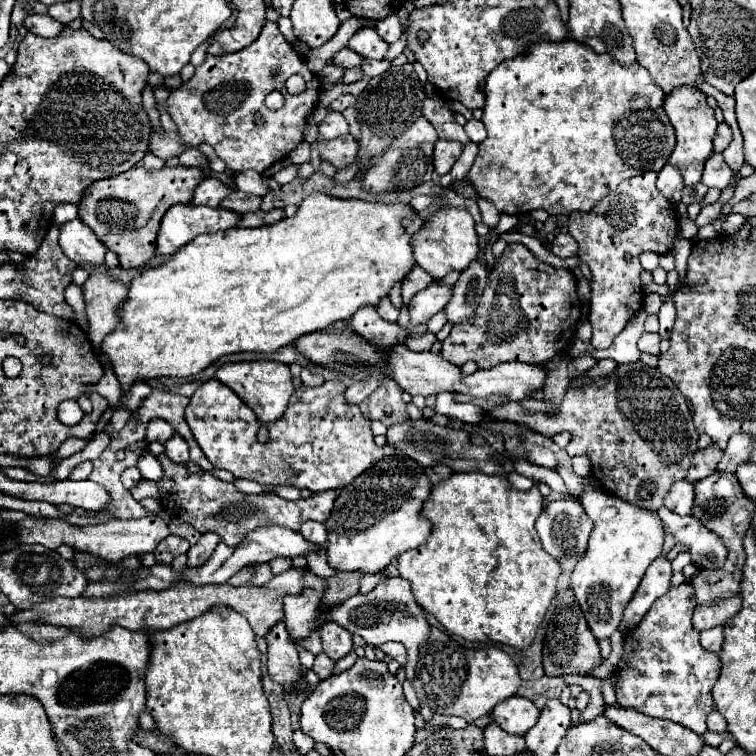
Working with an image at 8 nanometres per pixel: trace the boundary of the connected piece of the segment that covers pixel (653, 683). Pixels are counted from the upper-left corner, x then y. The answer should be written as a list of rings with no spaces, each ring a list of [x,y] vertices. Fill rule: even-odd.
[[[682,583],[660,597],[644,615],[640,625],[624,637],[624,655],[618,661],[616,699],[624,707],[638,709],[644,715],[670,719],[694,733],[706,733],[706,715],[714,711],[712,687],[720,675],[720,659],[708,653],[694,633],[692,625],[692,585]]]

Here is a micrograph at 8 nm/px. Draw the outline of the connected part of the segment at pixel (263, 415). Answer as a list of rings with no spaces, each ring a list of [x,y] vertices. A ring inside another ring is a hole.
[[[242,361],[242,363],[228,363],[222,365],[216,373],[216,379],[228,385],[262,421],[262,425],[272,423],[282,417],[286,411],[288,399],[294,391],[292,387],[292,373],[288,365],[278,361]]]

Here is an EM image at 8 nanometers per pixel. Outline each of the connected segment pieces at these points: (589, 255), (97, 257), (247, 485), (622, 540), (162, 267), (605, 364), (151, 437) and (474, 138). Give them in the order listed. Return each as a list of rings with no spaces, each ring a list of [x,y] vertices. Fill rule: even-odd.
[[[640,173],[594,205],[590,211],[576,211],[568,217],[568,233],[578,243],[578,257],[592,271],[592,297],[590,297],[590,323],[592,339],[590,343],[596,349],[608,349],[614,337],[626,327],[644,303],[644,291],[640,285],[640,253],[668,253],[676,241],[678,233],[678,215],[674,205],[662,197],[656,189],[658,173]],[[624,253],[632,253],[632,261],[624,261]]]
[[[72,219],[60,225],[58,245],[62,247],[64,255],[70,257],[74,263],[90,263],[100,265],[104,263],[106,247],[98,237],[88,229],[80,219]]]
[[[236,479],[234,485],[236,485],[240,491],[244,491],[244,493],[270,493],[270,487],[264,487],[264,485],[260,485],[260,483],[248,481],[248,479]]]
[[[588,477],[584,491],[580,493],[580,501],[584,501],[582,505],[588,517],[594,521],[594,529],[590,533],[584,557],[572,571],[570,587],[584,609],[584,617],[594,637],[604,639],[618,629],[622,611],[638,589],[648,565],[662,555],[664,527],[656,513],[636,509],[636,505],[628,505],[626,501],[620,501],[620,497],[592,489]]]
[[[312,193],[302,201],[302,205],[298,207],[298,213],[294,217],[284,217],[282,221],[278,221],[274,225],[254,227],[254,229],[234,227],[228,231],[214,233],[214,235],[200,235],[194,241],[190,241],[188,245],[184,245],[184,249],[178,249],[176,255],[170,255],[158,267],[146,269],[132,279],[132,285],[128,289],[128,301],[120,309],[120,325],[104,338],[101,351],[110,359],[114,375],[118,377],[124,393],[128,393],[136,381],[150,381],[156,377],[196,375],[196,373],[204,371],[208,365],[212,365],[216,359],[220,359],[222,355],[240,353],[240,351],[262,351],[262,353],[278,351],[284,345],[292,345],[302,335],[322,331],[336,321],[350,319],[352,313],[356,313],[366,303],[378,305],[380,299],[386,297],[388,291],[394,287],[394,283],[402,281],[410,273],[410,269],[416,265],[412,247],[410,247],[410,237],[412,237],[412,233],[416,233],[420,229],[422,223],[424,221],[408,205],[402,205],[402,203],[386,205],[386,203],[368,203],[368,201],[358,201],[358,199],[336,199],[336,197],[330,197],[324,193]]]
[[[602,359],[602,361],[598,361],[590,371],[586,371],[584,375],[586,375],[588,379],[606,377],[606,375],[610,375],[614,369],[616,369],[616,361],[614,361],[614,359]]]
[[[150,421],[150,423],[148,423],[146,439],[148,439],[150,443],[152,443],[152,441],[166,443],[172,435],[174,435],[174,429],[172,429],[172,425],[168,425],[166,421]]]
[[[476,119],[468,121],[466,127],[464,127],[464,131],[466,131],[466,135],[468,135],[468,139],[470,139],[472,143],[482,143],[484,137],[486,137],[484,123],[482,123],[482,121],[476,121]]]

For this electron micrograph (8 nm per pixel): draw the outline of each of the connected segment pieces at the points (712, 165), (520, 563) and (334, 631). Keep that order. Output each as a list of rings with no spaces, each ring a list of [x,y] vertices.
[[[712,153],[706,161],[704,173],[702,173],[702,183],[706,187],[718,187],[726,189],[732,181],[732,169],[726,165],[722,153]]]
[[[480,471],[452,473],[446,481],[436,483],[422,507],[422,517],[432,523],[430,537],[424,545],[398,557],[400,577],[410,581],[418,605],[430,611],[450,633],[468,641],[494,641],[526,649],[556,595],[560,575],[558,561],[542,549],[534,527],[542,505],[544,501],[536,487],[518,491],[500,475],[484,475]]]
[[[324,623],[322,629],[320,629],[320,635],[322,635],[322,647],[324,647],[324,653],[332,659],[332,661],[338,661],[342,659],[344,655],[348,655],[352,651],[352,635],[342,629],[340,625],[336,623]]]

